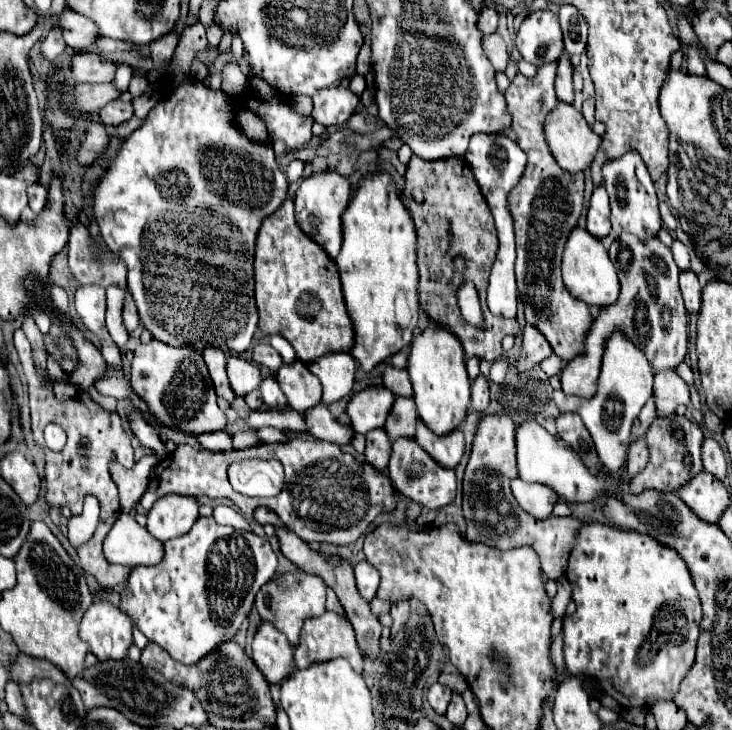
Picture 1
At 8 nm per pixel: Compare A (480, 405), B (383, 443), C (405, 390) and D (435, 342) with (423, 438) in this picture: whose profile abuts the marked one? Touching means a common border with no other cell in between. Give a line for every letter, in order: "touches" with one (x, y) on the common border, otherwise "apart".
A: apart
B: apart
C: apart
D: touches (433, 432)

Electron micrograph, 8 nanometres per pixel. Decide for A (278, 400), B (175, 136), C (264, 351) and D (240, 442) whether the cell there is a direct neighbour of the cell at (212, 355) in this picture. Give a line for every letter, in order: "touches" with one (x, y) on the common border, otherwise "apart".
A: apart
B: touches (217, 348)
C: apart
D: apart

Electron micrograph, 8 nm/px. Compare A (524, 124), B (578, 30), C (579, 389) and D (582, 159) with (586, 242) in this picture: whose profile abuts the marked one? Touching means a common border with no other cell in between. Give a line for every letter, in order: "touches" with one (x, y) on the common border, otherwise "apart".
A: touches (561, 272)
B: apart
C: touches (612, 263)
D: apart

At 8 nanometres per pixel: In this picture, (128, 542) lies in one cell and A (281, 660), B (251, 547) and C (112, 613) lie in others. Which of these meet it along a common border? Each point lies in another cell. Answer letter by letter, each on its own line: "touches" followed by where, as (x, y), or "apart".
A: apart
B: touches (153, 564)
C: apart

